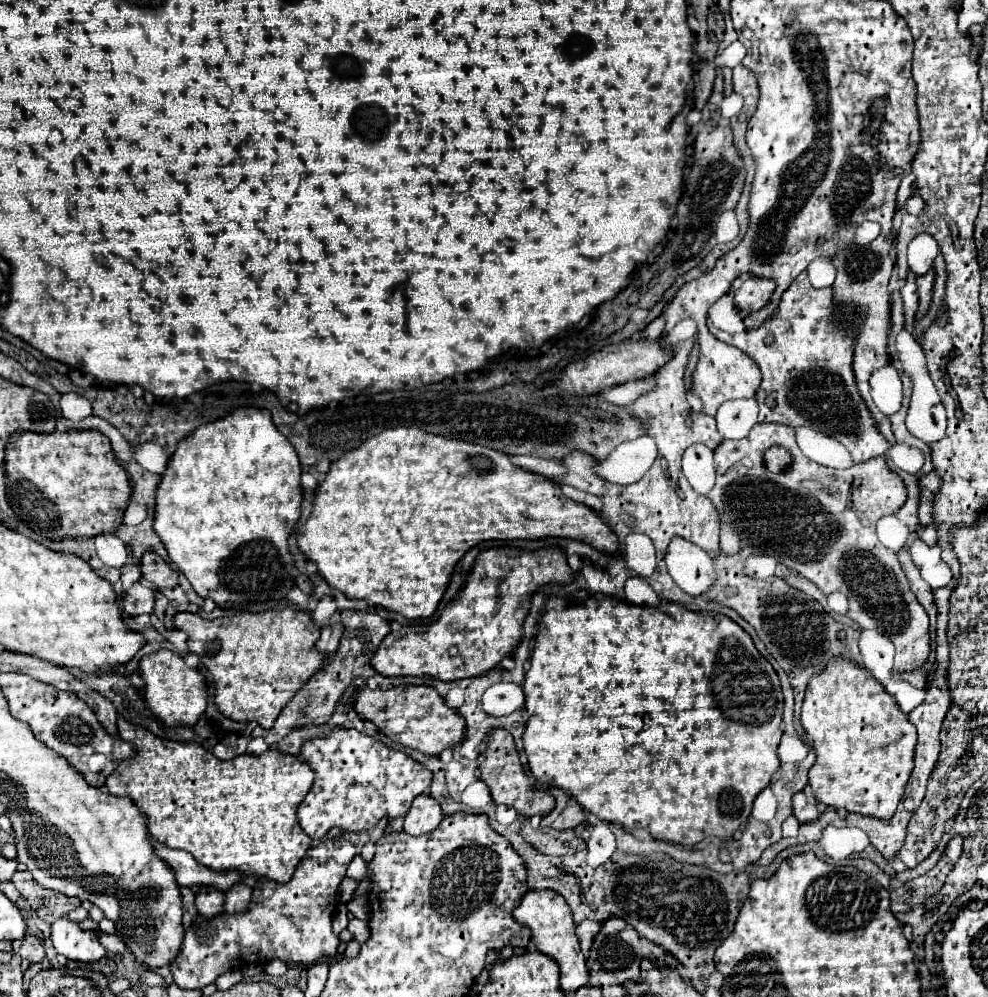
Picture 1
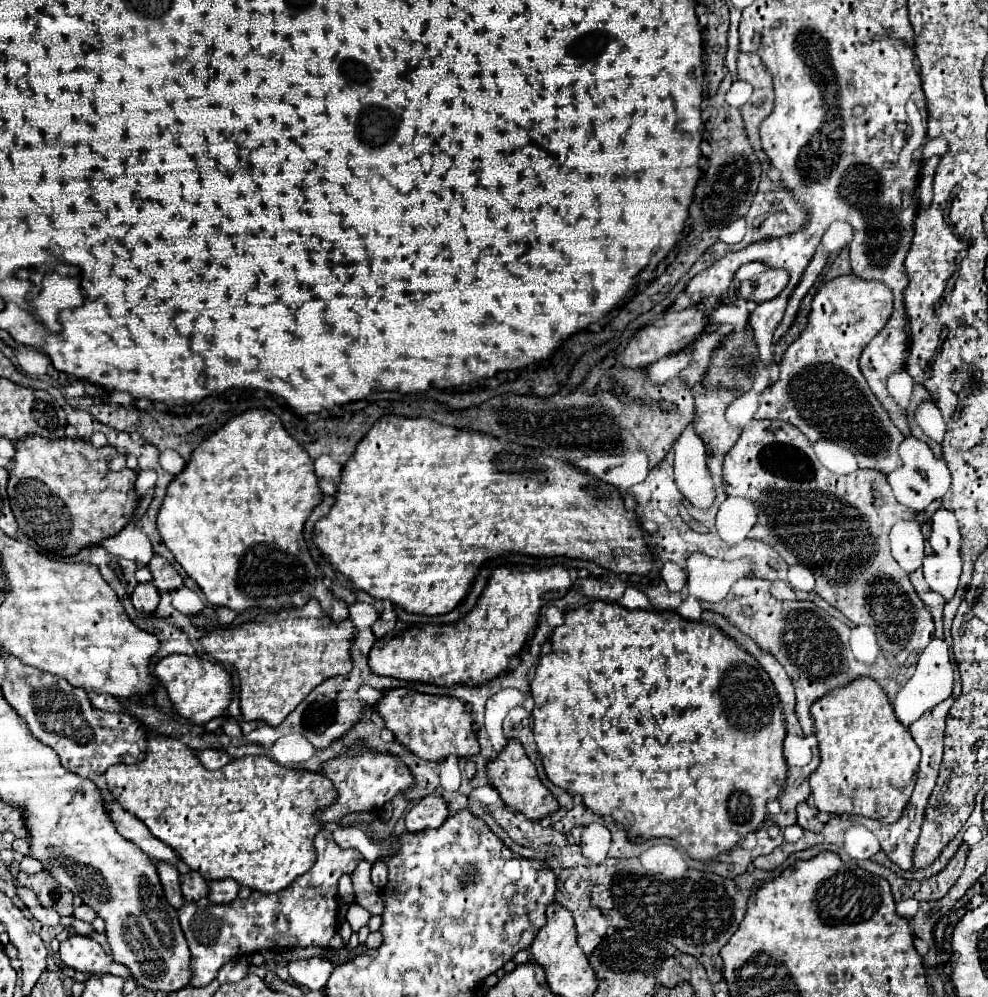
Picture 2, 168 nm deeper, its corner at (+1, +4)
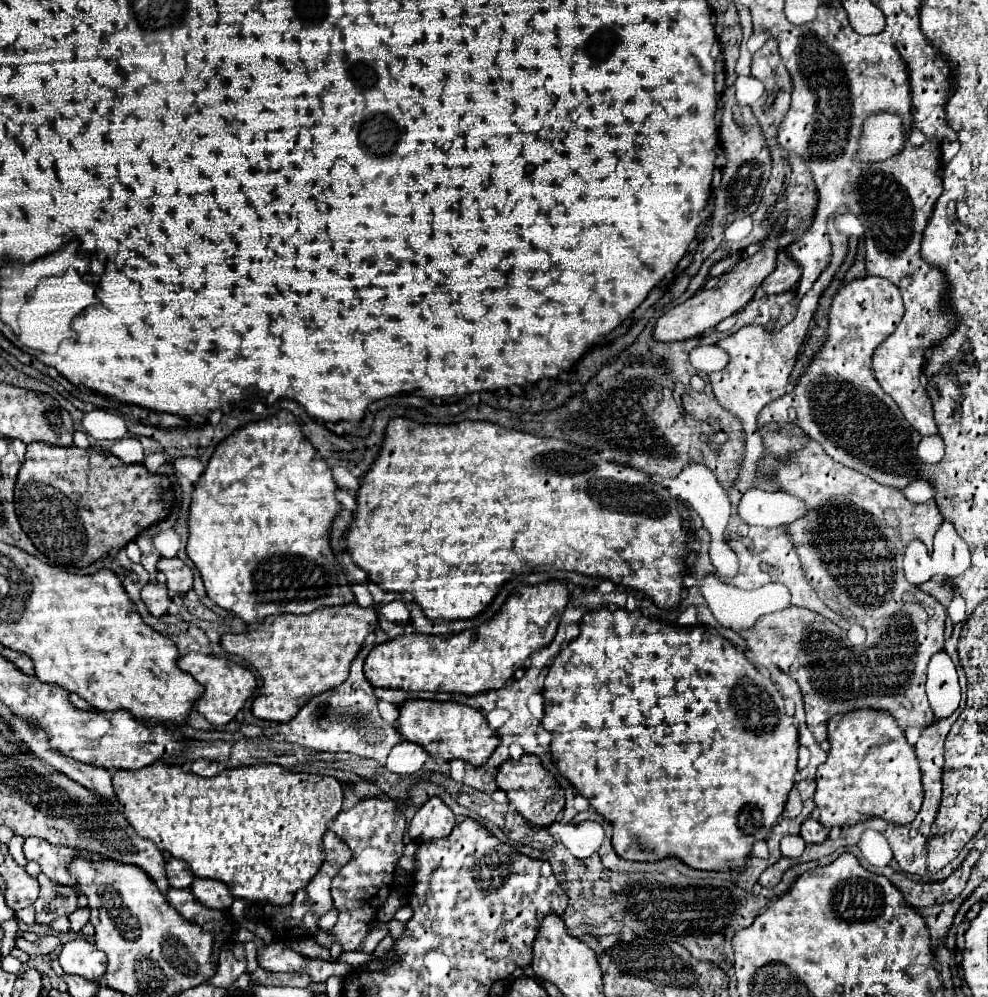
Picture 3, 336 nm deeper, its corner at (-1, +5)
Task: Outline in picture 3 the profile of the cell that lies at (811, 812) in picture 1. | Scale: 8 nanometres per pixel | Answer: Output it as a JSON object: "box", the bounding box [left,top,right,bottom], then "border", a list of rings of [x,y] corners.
{"box":[801,816,829,844],"border":[[[811,816],[801,824],[801,836],[803,836],[805,842],[819,844],[819,842],[823,842],[827,838],[827,834],[829,834],[829,830],[819,820],[815,820]]]}

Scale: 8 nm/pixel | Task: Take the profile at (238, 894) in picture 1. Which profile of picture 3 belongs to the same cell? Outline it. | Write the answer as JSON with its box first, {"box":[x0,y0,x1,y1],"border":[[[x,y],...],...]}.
{"box":[191,878,233,910],"border":[[[195,878],[193,886],[191,886],[191,892],[195,892],[195,898],[207,908],[229,910],[231,904],[233,904],[233,894],[231,894],[229,886],[225,886],[223,882]]]}

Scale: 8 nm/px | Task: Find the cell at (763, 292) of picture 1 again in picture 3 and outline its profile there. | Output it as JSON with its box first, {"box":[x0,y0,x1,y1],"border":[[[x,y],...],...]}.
{"box":[761,262,801,294],"border":[[[787,262],[783,266],[777,266],[761,284],[761,290],[765,294],[783,294],[795,288],[797,280],[801,278],[801,268],[797,268],[795,262]]]}

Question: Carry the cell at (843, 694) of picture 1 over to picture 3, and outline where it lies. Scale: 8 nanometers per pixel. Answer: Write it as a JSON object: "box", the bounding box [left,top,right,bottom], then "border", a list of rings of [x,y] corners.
{"box":[815,708,923,828],"border":[[[859,708],[847,714],[835,714],[827,722],[829,732],[829,756],[817,768],[817,790],[815,790],[815,804],[819,808],[819,822],[825,828],[831,826],[851,826],[855,822],[867,818],[883,818],[893,824],[909,824],[915,820],[919,806],[923,802],[923,788],[921,788],[921,768],[915,754],[915,748],[905,740],[903,730],[885,710],[873,708]]]}

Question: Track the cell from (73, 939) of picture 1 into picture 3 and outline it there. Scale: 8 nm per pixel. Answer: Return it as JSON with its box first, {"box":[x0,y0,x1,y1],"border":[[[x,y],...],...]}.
{"box":[59,938,107,978],"border":[[[77,938],[63,944],[59,964],[67,974],[77,974],[83,978],[101,978],[107,968],[107,958],[101,950],[97,950],[93,942]]]}

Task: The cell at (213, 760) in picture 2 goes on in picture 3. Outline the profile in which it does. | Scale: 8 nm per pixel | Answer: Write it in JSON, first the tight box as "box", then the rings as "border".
{"box":[191,758,219,776],"border":[[[199,758],[191,764],[191,772],[199,774],[199,776],[215,776],[219,772],[219,762],[215,760],[207,760],[207,758]]]}

